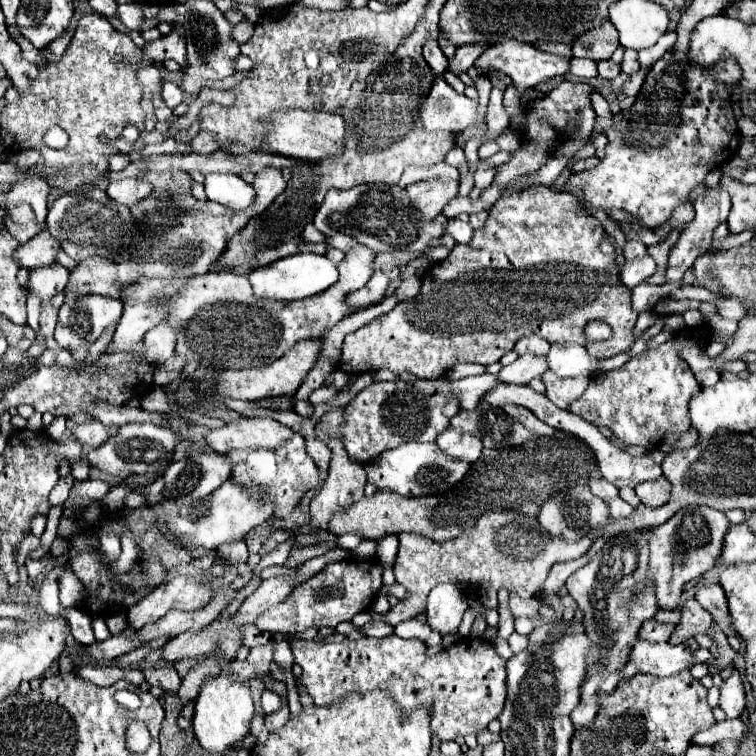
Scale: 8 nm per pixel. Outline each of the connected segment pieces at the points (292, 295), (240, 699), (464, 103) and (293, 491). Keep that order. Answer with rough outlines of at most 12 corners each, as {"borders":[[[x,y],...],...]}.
{"borders":[[[293,254],[249,272],[257,298],[301,300],[339,278],[327,256]],[[231,674],[195,698],[199,744],[223,754],[249,734],[253,700]],[[437,76],[419,108],[425,130],[495,140],[477,100]],[[299,432],[273,450],[235,452],[233,480],[267,486],[275,518],[319,486]]]}

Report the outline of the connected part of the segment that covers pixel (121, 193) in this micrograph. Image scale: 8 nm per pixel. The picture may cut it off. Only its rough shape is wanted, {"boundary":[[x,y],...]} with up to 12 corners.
{"boundary":[[141,178],[111,182],[109,198],[133,206],[153,186]]}

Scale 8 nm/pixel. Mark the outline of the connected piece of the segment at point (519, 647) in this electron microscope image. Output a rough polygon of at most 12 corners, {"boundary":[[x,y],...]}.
{"boundary":[[517,632],[509,636],[509,646],[515,654],[525,650],[528,637]]}

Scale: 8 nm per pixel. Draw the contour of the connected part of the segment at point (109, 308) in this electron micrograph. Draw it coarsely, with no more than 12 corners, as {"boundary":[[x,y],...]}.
{"boundary":[[87,294],[59,308],[55,340],[95,342],[123,302]]}

